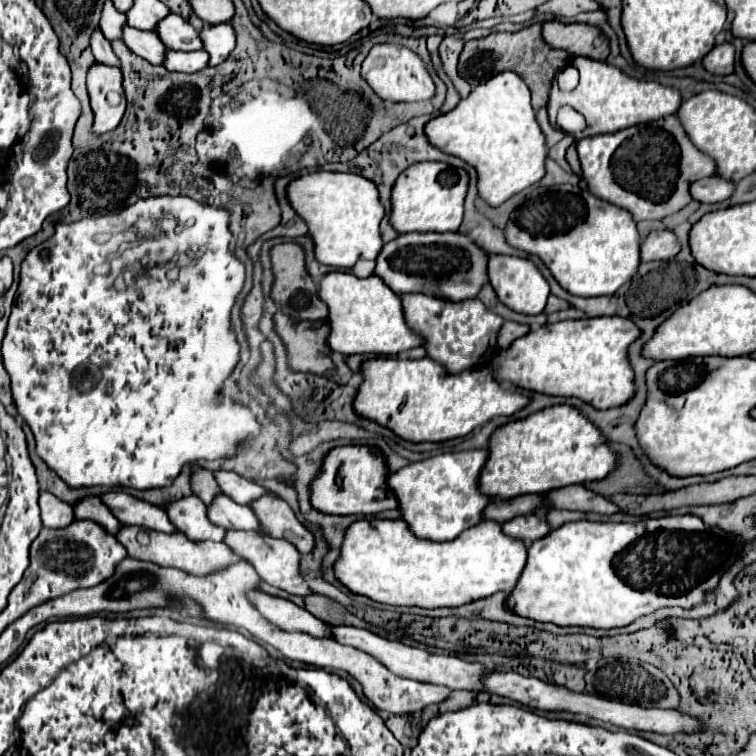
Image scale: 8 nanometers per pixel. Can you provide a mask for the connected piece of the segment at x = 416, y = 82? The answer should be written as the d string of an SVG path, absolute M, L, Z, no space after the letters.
M376 44L362 62L362 76L374 88L374 92L388 102L432 100L432 96L436 94L436 86L422 58L402 44Z

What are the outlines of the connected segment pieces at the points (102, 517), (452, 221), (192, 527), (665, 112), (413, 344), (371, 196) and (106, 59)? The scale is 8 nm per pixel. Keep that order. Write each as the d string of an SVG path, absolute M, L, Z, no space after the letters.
M96 496L82 500L80 504L74 506L74 516L78 520L92 520L96 524L100 524L104 530L108 530L108 534L116 536L120 532L120 528L124 528L124 524L110 512L108 506L104 506L104 502Z
M446 162L412 164L412 168L402 172L394 184L390 222L400 234L404 232L456 232L464 218L466 192L468 192L468 172L466 170L454 170Z
M188 496L182 498L174 504L166 506L166 512L172 520L172 524L184 532L190 540L200 542L200 540L222 540L226 536L224 528L218 528L216 524L212 524L208 520L208 512L206 512L206 504L196 498L196 496Z
M578 56L572 60L572 66L576 66L580 72L580 84L572 92L562 92L558 84L554 84L548 102L548 114L550 114L550 124L556 124L558 110L562 106L572 106L576 112L580 112L586 118L584 136L618 132L628 126L652 122L676 114L682 104L682 96L676 88L668 88L652 80L636 80L608 62L598 62L592 58Z
M330 272L320 282L320 298L330 308L330 338L328 344L334 352L352 354L382 354L396 356L404 350L424 346L424 338L414 332L404 318L404 306L398 294L394 294L384 280L376 274L358 278L350 272Z
M312 172L306 174L298 180L294 180L288 186L288 198L292 208L302 216L310 228L310 236L314 238L316 244L316 258L322 264L334 266L334 268L352 268L360 258L364 260L376 260L380 254L380 248L384 246L382 242L382 232L380 232L380 222L386 216L384 204L380 204L380 194L376 192L376 184L364 176L358 174L342 174L342 172Z
M96 30L96 32L92 34L92 44L90 44L90 46L92 46L94 58L96 58L100 64L108 64L108 66L118 66L118 68L120 68L118 56L114 54L110 42L104 38L104 34L102 34L100 30Z

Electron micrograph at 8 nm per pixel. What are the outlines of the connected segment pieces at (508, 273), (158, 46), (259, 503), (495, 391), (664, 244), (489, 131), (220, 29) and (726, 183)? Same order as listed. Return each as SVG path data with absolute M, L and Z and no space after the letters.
M490 254L488 260L488 276L490 286L496 290L498 298L512 310L522 314L540 314L546 306L546 300L550 296L550 286L538 266L532 260L518 258L518 256L496 256Z
M126 26L124 28L124 44L144 60L162 66L168 54L168 48L164 48L162 40L156 36L156 32L142 32L136 28Z
M268 494L268 496L258 498L250 506L256 512L256 516L260 518L262 528L270 536L288 540L290 544L294 544L298 548L300 554L314 552L314 544L316 544L314 534L304 524L300 524L296 514L284 500L280 500L274 494Z
M428 356L420 360L410 360L410 358L368 360L362 364L362 374L364 374L364 382L356 394L354 410L364 418L370 418L394 430L398 436L402 436L408 442L444 442L444 440L460 438L470 434L474 428L484 426L494 416L512 416L520 412L526 404L530 404L528 396L502 388L494 378L492 368L468 368L460 374L450 374L444 366L440 366L440 362Z
M672 230L650 232L642 242L642 262L650 260L668 260L680 252L680 242Z
M502 72L502 74L494 76L492 80L476 86L472 90L472 94L468 98L462 98L460 104L452 112L432 118L426 124L424 132L436 148L440 148L446 154L466 160L468 164L472 164L478 170L478 192L490 206L504 204L516 192L522 192L524 188L538 184L546 174L546 158L548 158L546 136L540 130L536 112L532 108L530 88L514 72Z
M218 24L200 32L204 50L210 54L210 66L222 64L236 48L236 32L230 24Z
M722 176L702 178L690 186L690 194L698 202L724 202L734 194L736 186L730 180L724 180Z

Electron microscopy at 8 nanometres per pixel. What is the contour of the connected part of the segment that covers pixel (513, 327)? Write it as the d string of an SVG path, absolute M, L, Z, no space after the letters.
M506 322L502 328L500 328L500 334L498 334L498 346L502 350L510 348L512 340L520 338L520 336L526 336L530 332L530 326L526 324L518 324L518 322Z

